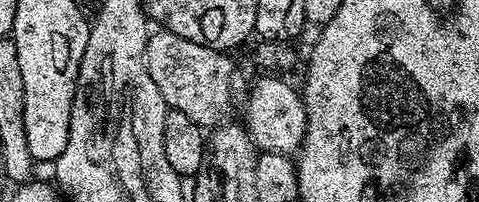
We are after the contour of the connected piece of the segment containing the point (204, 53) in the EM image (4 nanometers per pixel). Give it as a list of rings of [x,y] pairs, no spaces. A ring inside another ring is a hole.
[[[164,30],[150,35],[145,51],[147,74],[151,74],[151,82],[159,86],[166,109],[187,114],[191,122],[205,130],[220,125],[228,117],[225,115],[229,112],[229,99],[233,96],[229,89],[229,71],[233,64],[225,56],[228,55],[224,51],[208,48],[199,42],[187,42],[187,38],[179,38],[179,34]]]

